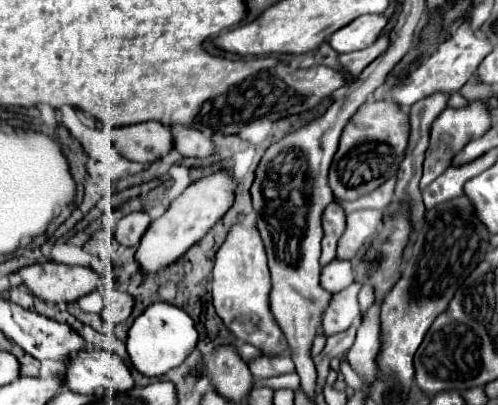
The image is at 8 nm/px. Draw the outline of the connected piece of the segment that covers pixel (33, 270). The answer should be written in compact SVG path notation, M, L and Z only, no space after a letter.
M54 261L26 265L18 269L18 275L22 277L22 285L34 297L50 303L72 303L94 287L106 283L106 277L90 267L70 267Z

